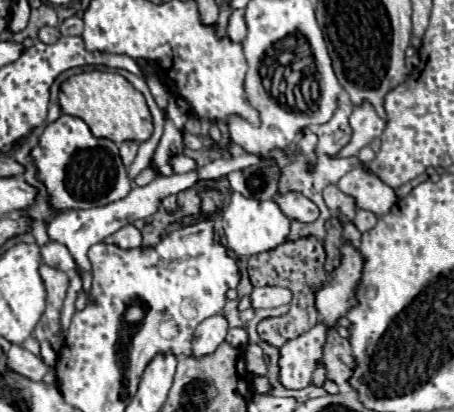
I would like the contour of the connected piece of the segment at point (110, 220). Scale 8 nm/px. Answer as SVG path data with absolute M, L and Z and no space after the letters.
M242 154L242 156L234 156L234 158L218 158L216 162L210 162L208 166L204 166L204 170L192 170L192 172L186 172L186 174L172 174L172 176L158 176L156 180L152 180L148 186L144 188L138 188L134 186L130 190L128 196L116 200L116 202L110 202L106 206L98 206L98 208L90 208L90 210L70 210L70 212L62 212L60 216L56 216L50 224L48 224L48 236L50 240L54 242L60 242L64 244L70 254L74 256L78 268L84 272L82 280L84 280L84 290L90 292L90 284L92 284L92 268L90 268L90 262L88 262L88 248L92 244L98 244L98 242L104 242L104 238L108 238L110 234L114 234L116 230L120 230L122 226L126 224L132 224L134 220L144 220L148 218L150 214L154 214L158 208L160 208L160 200L168 194L178 194L180 190L186 190L190 188L194 182L198 180L214 180L214 178L220 178L220 176L226 176L230 174L232 170L242 170L242 168L248 168L248 166L254 166L256 162L260 162L258 156L254 154Z

